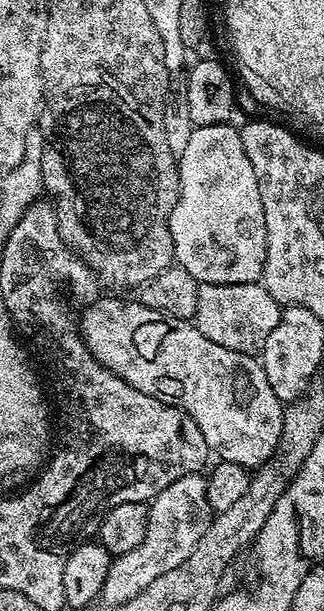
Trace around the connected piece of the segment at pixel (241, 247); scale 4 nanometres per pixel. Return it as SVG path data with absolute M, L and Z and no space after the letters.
M231 123L194 126L184 153L177 157L181 182L179 202L173 207L169 219L175 261L179 267L189 271L195 281L204 285L258 282L263 276L263 264L267 258L267 228L259 180L241 143L239 129L233 126Z

